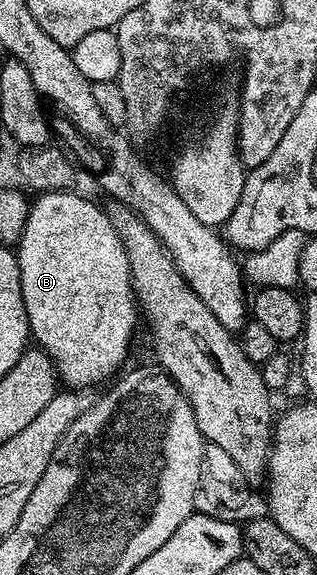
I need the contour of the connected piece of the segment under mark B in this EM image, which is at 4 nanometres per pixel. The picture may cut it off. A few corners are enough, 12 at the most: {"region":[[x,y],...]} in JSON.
{"region":[[35,196],[31,338],[74,391],[123,368],[136,298],[101,204]]}

